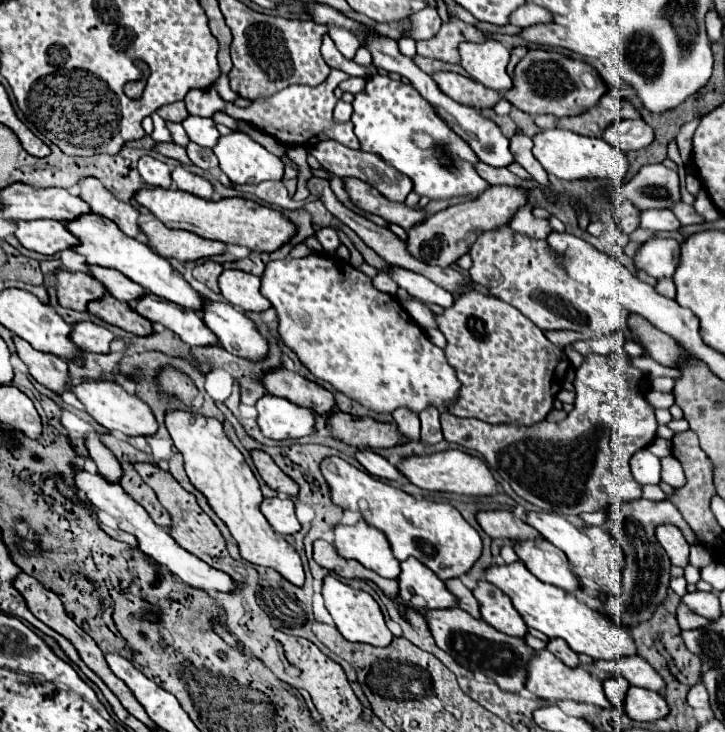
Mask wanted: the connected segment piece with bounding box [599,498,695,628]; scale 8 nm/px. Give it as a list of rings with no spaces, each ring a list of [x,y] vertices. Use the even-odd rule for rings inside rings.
[[[639,498],[633,502],[625,502],[625,504],[615,504],[615,506],[611,504],[607,508],[609,534],[621,546],[621,550],[625,554],[625,568],[623,568],[623,592],[609,594],[599,612],[615,624],[623,622],[625,628],[633,628],[641,622],[647,622],[653,616],[655,608],[659,604],[663,604],[663,600],[667,596],[669,578],[671,578],[669,576],[671,562],[669,562],[665,550],[661,548],[661,544],[655,540],[655,528],[661,524],[675,524],[683,532],[687,542],[695,544],[693,538],[689,538],[689,526],[685,526],[685,520],[681,518],[679,510],[669,500],[653,502],[653,500]]]

